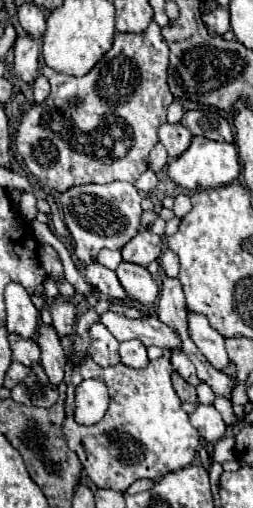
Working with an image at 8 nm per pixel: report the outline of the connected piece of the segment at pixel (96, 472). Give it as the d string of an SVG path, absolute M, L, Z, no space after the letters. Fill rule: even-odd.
M67 334L61 338L61 346L67 358L63 378L63 382L67 384L63 436L69 448L79 456L93 484L97 488L125 492L135 480L157 480L169 472L189 466L199 450L199 432L189 424L189 416L181 410L181 400L171 386L171 362L167 358L157 358L151 360L143 370L135 370L125 364L101 368L87 354L79 360L79 364L73 364L73 344L75 334ZM83 378L103 380L111 396L107 414L93 426L77 426L77 422L73 420L73 394Z

